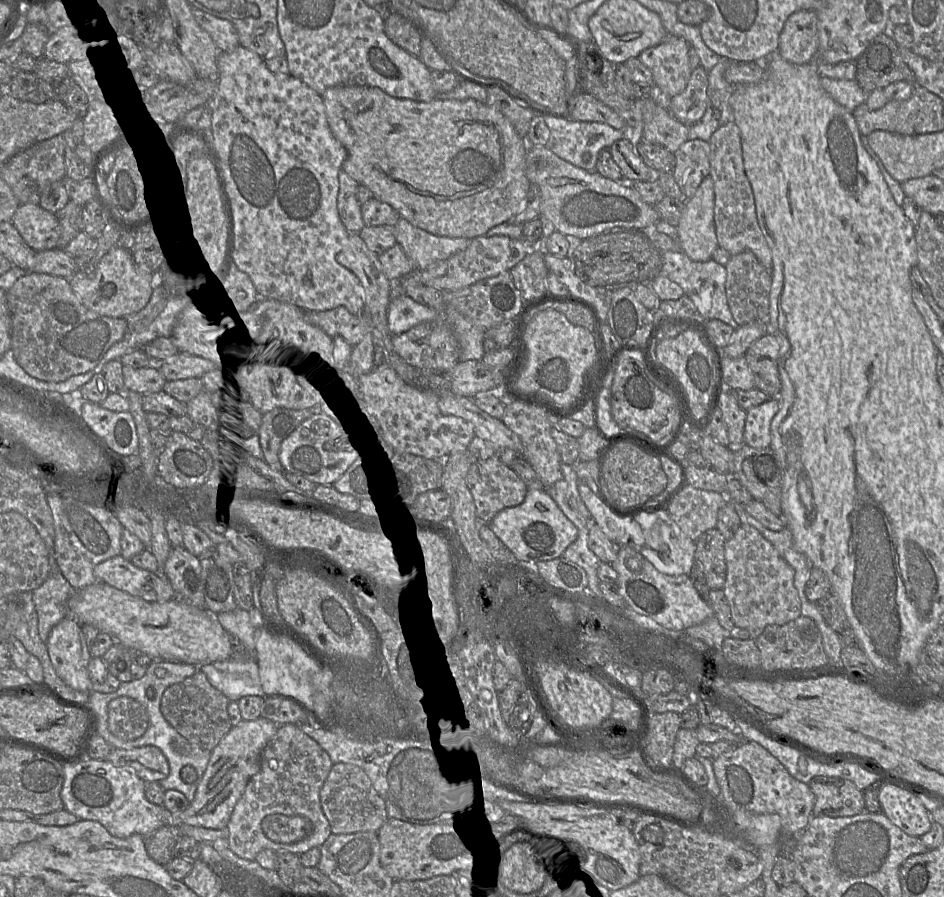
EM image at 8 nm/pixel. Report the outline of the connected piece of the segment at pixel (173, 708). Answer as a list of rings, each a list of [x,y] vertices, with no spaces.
[[[197,669],[194,675],[165,690],[160,710],[164,718],[188,742],[212,752],[233,727],[227,710],[229,702],[221,691],[210,684],[207,676]]]

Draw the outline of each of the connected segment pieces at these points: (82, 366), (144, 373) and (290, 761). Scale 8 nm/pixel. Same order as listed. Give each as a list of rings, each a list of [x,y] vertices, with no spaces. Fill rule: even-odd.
[[[28,272],[6,291],[11,318],[11,350],[16,362],[31,377],[45,382],[62,382],[94,369],[113,344],[123,339],[125,318],[99,315],[86,308],[73,292],[68,279],[44,273]]]
[[[155,363],[140,369],[123,365],[123,377],[126,390],[142,396],[162,391],[167,382]]]
[[[296,724],[279,726],[261,754],[260,770],[248,782],[228,823],[229,847],[239,857],[256,860],[263,849],[288,851],[298,855],[320,847],[332,834],[320,803],[320,790],[333,766],[328,753]]]

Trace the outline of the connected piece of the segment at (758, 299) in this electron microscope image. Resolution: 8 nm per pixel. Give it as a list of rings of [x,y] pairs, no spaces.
[[[751,251],[732,255],[726,268],[726,297],[734,320],[739,326],[770,322],[770,290],[772,270],[765,268]]]

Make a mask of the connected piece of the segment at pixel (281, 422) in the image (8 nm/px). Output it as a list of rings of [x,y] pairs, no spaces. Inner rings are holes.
[[[274,407],[266,410],[260,433],[264,444],[264,456],[279,472],[286,472],[279,460],[282,441],[294,431],[304,420],[317,413],[321,407],[291,409]]]

